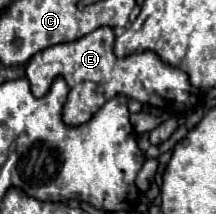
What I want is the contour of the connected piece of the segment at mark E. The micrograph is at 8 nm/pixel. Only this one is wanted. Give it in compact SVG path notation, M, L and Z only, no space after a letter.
M101 26L97 30L93 30L91 34L87 36L81 36L79 40L75 42L67 42L67 44L55 44L55 46L49 46L41 52L37 52L25 66L25 76L31 84L31 92L33 96L43 96L45 94L45 88L57 78L57 76L63 76L65 82L69 84L69 98L67 98L67 106L63 108L63 120L65 124L69 126L79 126L79 124L85 124L107 100L114 98L118 94L125 94L129 98L135 98L143 104L151 105L153 107L165 106L165 111L169 112L185 112L193 106L197 106L199 102L199 90L191 86L187 74L179 68L173 68L173 66L167 66L155 52L147 50L147 52L141 52L141 54L131 54L131 56L125 56L125 58L115 58L113 54L113 40L115 40L115 34L109 26Z

